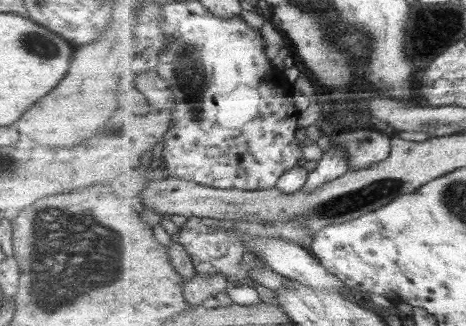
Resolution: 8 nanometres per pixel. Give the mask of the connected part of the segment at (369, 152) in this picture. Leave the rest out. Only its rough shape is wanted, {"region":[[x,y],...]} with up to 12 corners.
{"region":[[376,128],[330,138],[350,157],[350,171],[391,156],[392,136]]}

